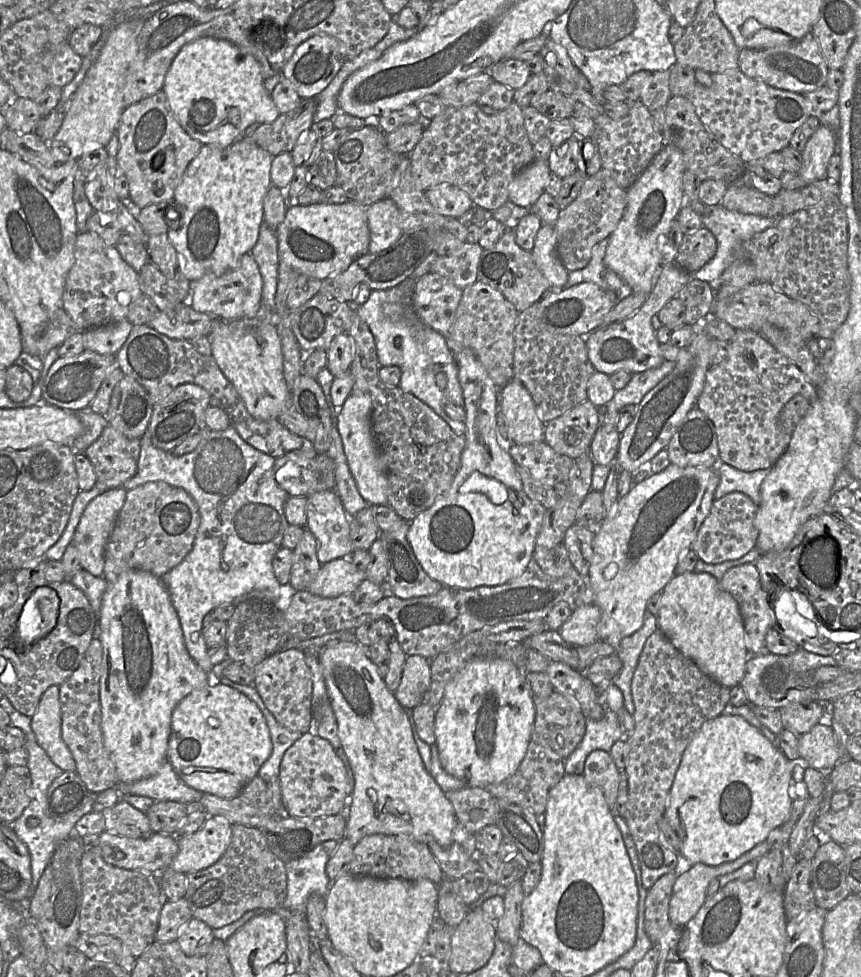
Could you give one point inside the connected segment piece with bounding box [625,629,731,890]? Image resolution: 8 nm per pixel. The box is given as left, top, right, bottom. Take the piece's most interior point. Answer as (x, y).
(672, 697)

